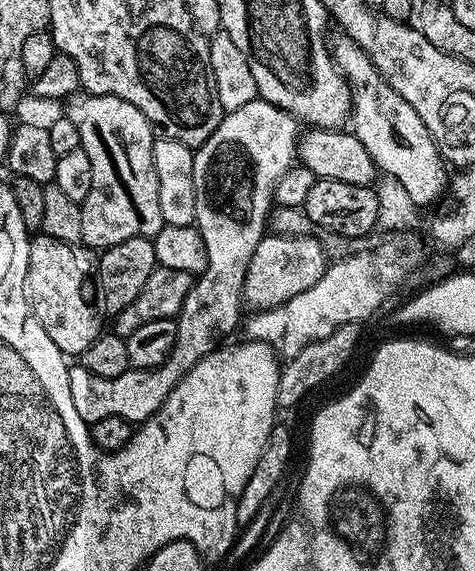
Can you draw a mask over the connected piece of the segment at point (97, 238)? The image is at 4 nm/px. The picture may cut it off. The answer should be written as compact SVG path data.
M87 93L71 94L66 99L66 116L78 129L80 134L79 150L90 157L90 173L92 174L92 188L82 204L82 243L85 248L100 247L107 249L119 243L128 242L131 239L152 239L156 223L152 227L151 233L134 233L136 231L136 215L130 209L128 197L122 193L122 189L128 191L128 185L118 185L118 175L116 173L126 173L130 167L126 167L122 161L126 161L122 155L122 145L126 147L128 143L134 147L138 143L136 151L128 149L132 167L142 167L146 165L148 158L152 155L152 141L154 138L153 124L136 108L130 105L130 101L122 101L122 97L117 95L89 95Z

